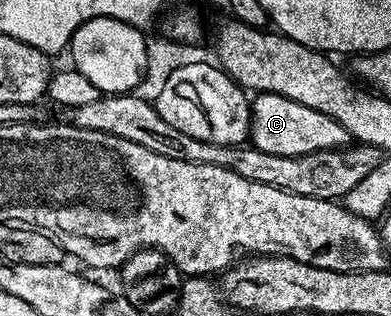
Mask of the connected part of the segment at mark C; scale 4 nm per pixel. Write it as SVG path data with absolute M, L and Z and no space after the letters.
M256 94L251 104L250 142L262 152L274 152L274 156L306 156L310 152L338 150L349 145L350 135L338 120L314 108L306 108L306 104L298 104L298 100L277 94Z

